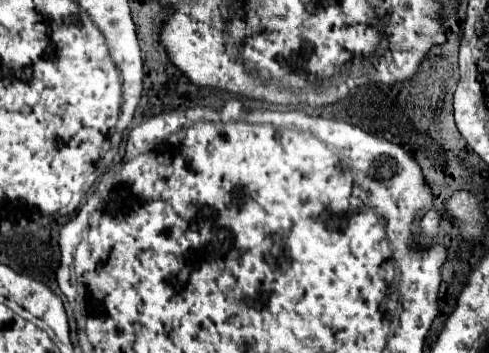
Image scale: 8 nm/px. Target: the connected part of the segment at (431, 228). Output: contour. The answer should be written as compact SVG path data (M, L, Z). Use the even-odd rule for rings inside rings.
M427 211L425 217L421 219L421 229L427 235L437 235L437 225L439 225L441 219L443 219L443 215L439 215L437 211Z

